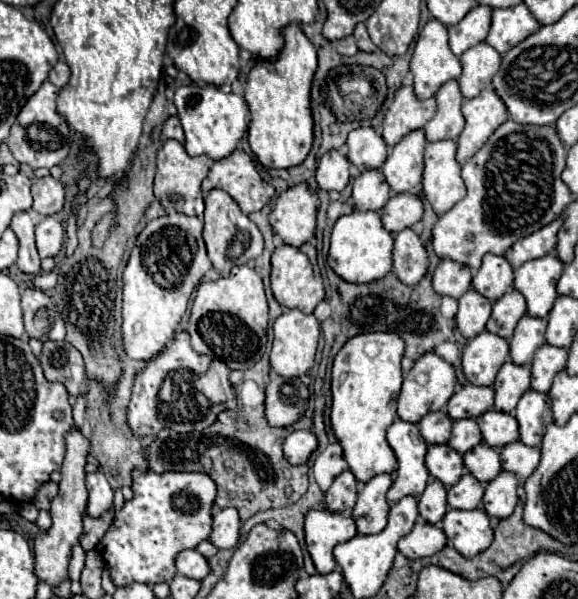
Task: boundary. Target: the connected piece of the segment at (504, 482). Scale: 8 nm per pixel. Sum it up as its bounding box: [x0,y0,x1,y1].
[484,471,518,517]

